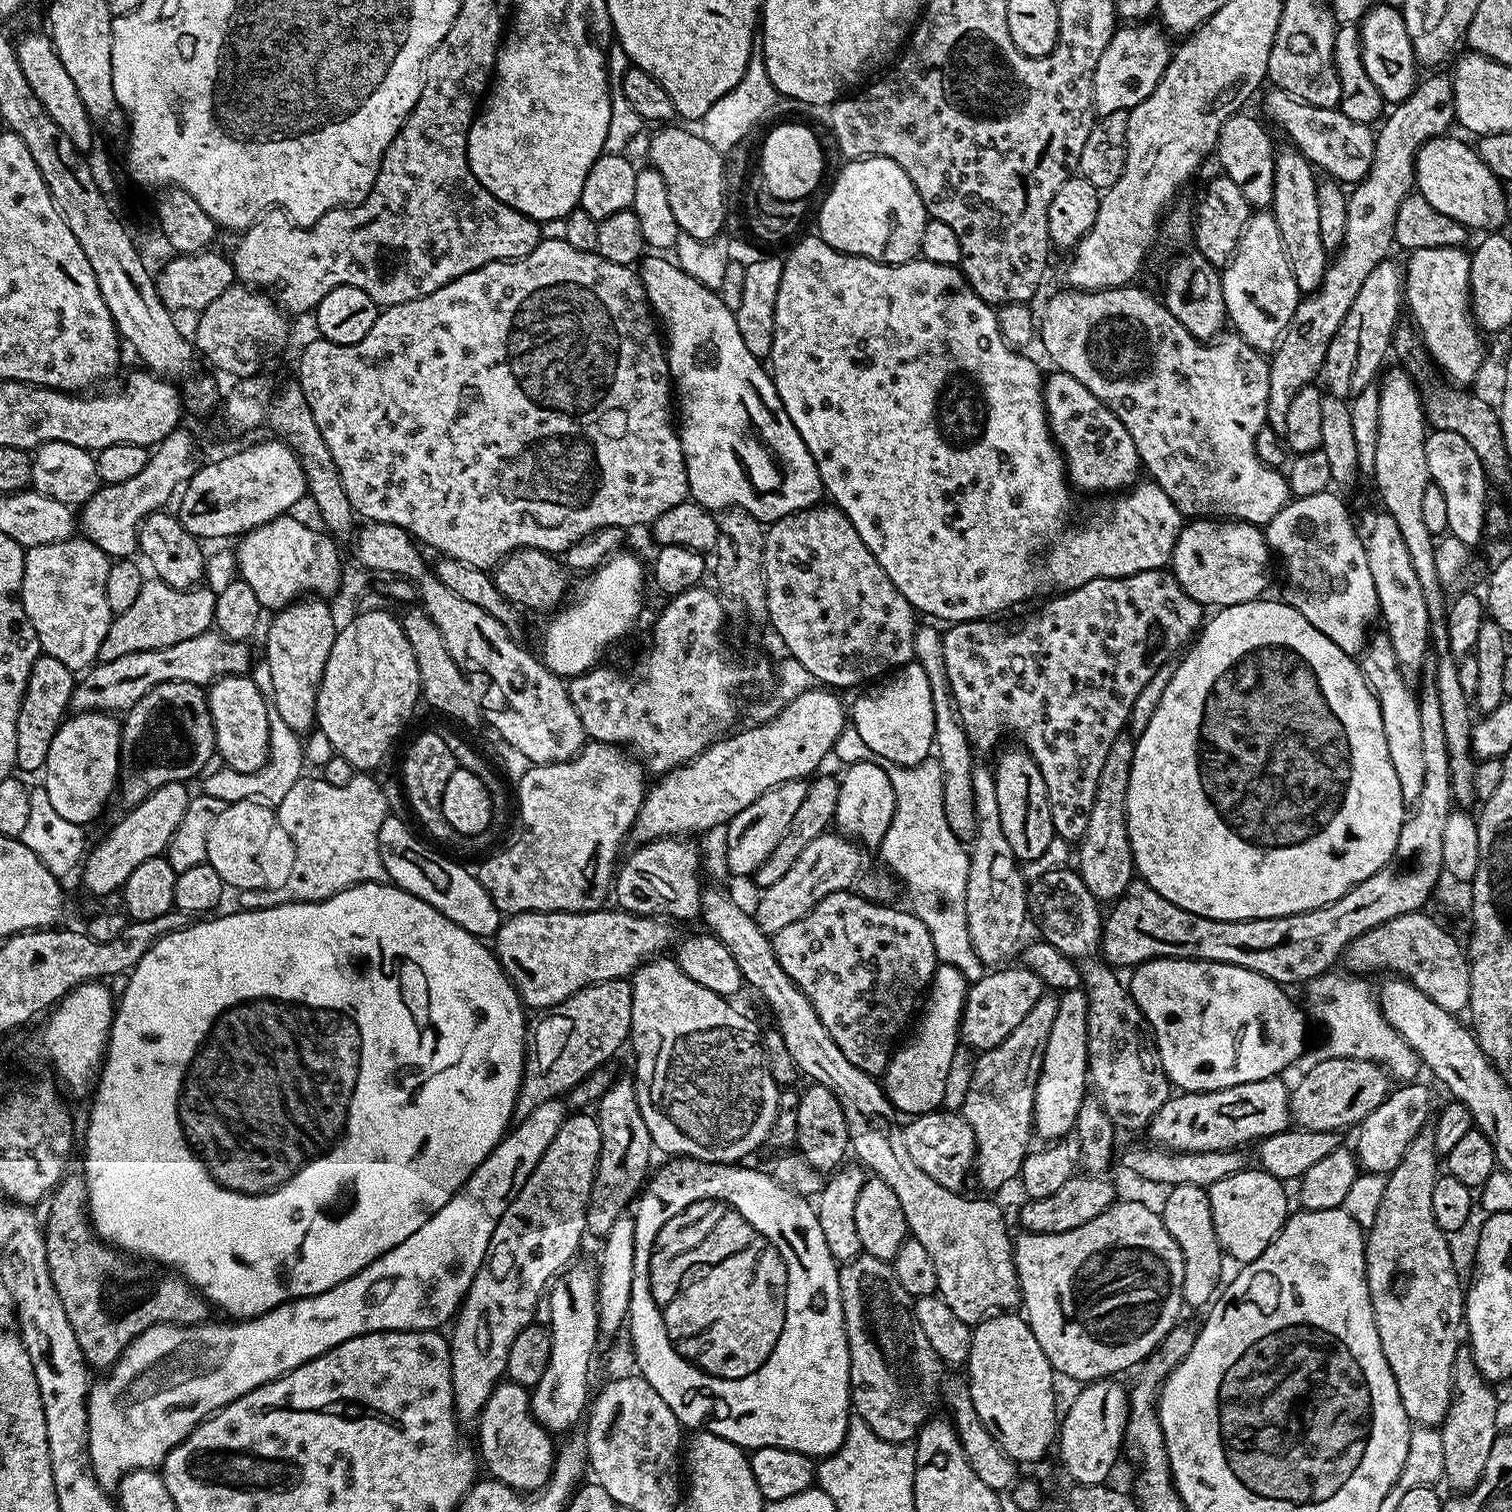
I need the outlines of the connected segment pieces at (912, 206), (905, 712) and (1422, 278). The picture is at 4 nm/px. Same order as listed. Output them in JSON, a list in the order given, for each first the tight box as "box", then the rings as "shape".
[{"box":[818,156,930,264],"shape":[[[881,156],[849,160],[843,166],[845,168],[837,174],[836,181],[833,182],[832,189],[820,208],[818,235],[830,247],[837,248],[840,252],[849,252],[852,256],[865,256],[880,264],[905,264],[908,260],[917,259],[920,256],[922,230],[930,217],[906,170],[902,170],[898,162]]]},{"box":[850,662,934,768],"shape":[[[915,662],[904,664],[864,691],[868,690],[850,704],[850,724],[858,738],[862,738],[881,761],[889,760],[912,768],[929,759],[933,751],[934,706],[930,682],[926,682],[922,666]]]},{"box":[1404,246,1485,386],"shape":[[[1434,246],[1411,249],[1409,256],[1412,257],[1406,263],[1404,290],[1407,311],[1408,308],[1412,311],[1411,323],[1419,332],[1433,365],[1443,375],[1445,372],[1453,385],[1472,386],[1484,364],[1485,337],[1472,319],[1468,294],[1471,255],[1464,248]]]}]

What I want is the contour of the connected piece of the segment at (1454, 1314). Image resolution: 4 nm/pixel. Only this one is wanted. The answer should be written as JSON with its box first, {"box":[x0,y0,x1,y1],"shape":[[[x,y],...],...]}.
{"box":[1364,1130,1466,1426],"shape":[[[1432,1130],[1420,1132],[1414,1142],[1406,1146],[1402,1162],[1398,1162],[1393,1172],[1387,1173],[1385,1180],[1388,1181],[1380,1192],[1372,1229],[1367,1229],[1364,1241],[1368,1289],[1372,1299],[1374,1326],[1378,1326],[1378,1344],[1382,1346],[1382,1354],[1386,1354],[1386,1362],[1396,1379],[1398,1398],[1402,1398],[1402,1406],[1409,1421],[1416,1426],[1443,1424],[1452,1405],[1454,1358],[1462,1346],[1466,1299],[1462,1284],[1460,1288],[1456,1264],[1452,1261],[1449,1237],[1438,1226],[1438,1222],[1434,1222],[1434,1182],[1438,1175],[1436,1160],[1438,1153]]]}

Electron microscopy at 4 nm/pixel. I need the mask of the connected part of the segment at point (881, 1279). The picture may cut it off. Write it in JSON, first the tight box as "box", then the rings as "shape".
{"box":[840,1254,945,1444],"shape":[[[867,1254],[841,1263],[840,1297],[846,1342],[850,1350],[850,1386],[852,1387],[852,1408],[878,1438],[891,1444],[906,1444],[915,1441],[920,1427],[927,1424],[933,1415],[932,1407],[940,1396],[940,1383],[944,1380],[945,1365],[930,1346],[916,1317],[914,1298],[902,1290],[891,1263]]]}

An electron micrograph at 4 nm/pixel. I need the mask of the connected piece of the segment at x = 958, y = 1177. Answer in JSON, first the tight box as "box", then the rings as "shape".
{"box":[903,1110,976,1190],"shape":[[[937,1110],[934,1112],[923,1112],[921,1116],[914,1116],[903,1125],[904,1137],[906,1138],[906,1151],[910,1153],[910,1158],[914,1158],[919,1168],[925,1174],[930,1174],[934,1182],[953,1190],[963,1189],[964,1179],[969,1179],[974,1168],[974,1157],[976,1155],[976,1141],[972,1139],[972,1127],[970,1122],[966,1122],[959,1111],[944,1112]]]}

